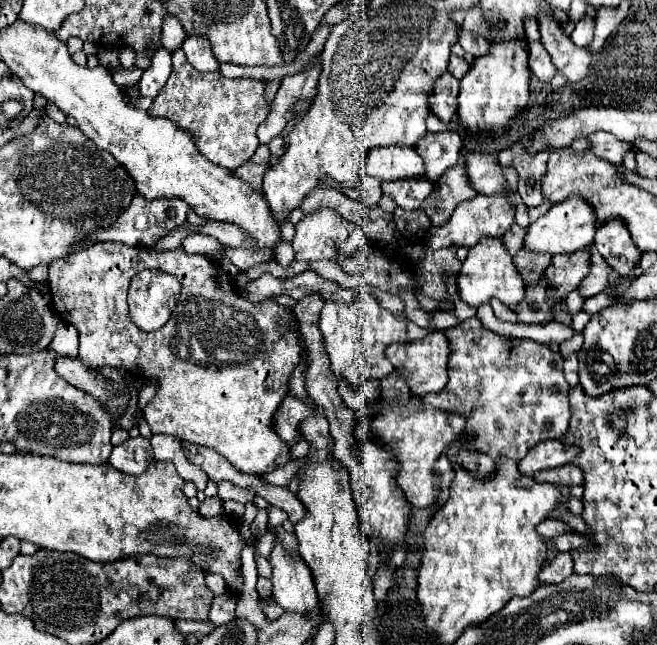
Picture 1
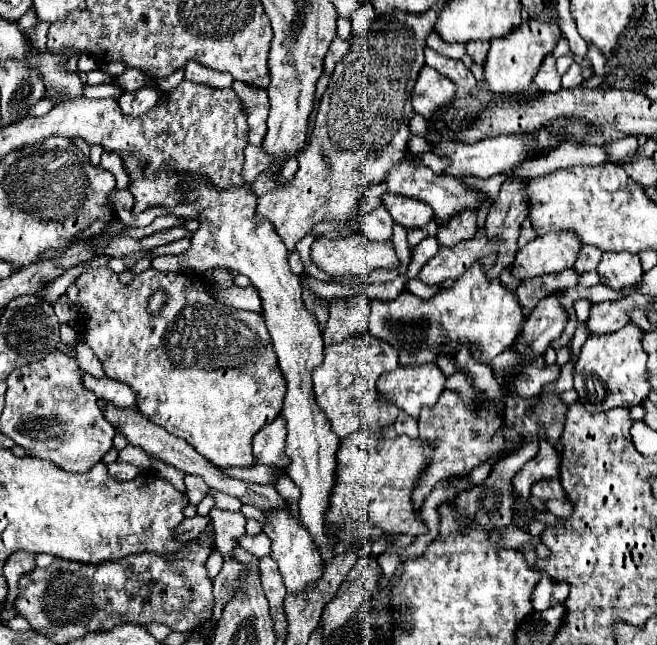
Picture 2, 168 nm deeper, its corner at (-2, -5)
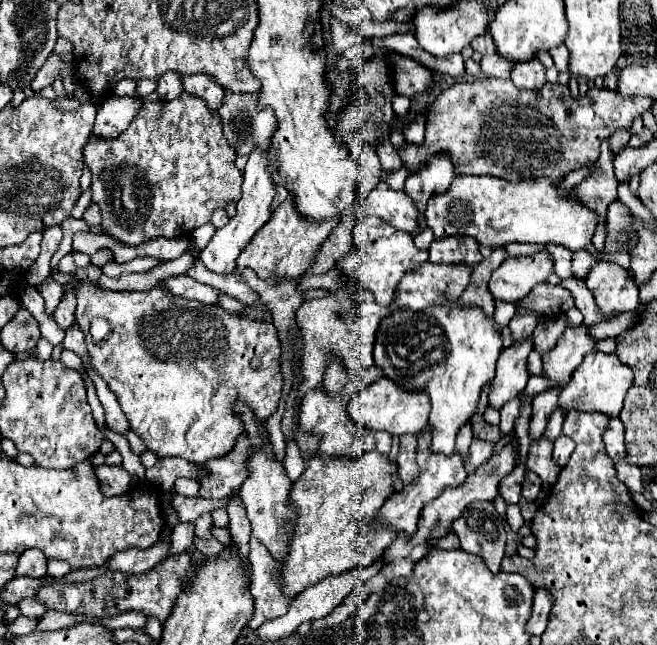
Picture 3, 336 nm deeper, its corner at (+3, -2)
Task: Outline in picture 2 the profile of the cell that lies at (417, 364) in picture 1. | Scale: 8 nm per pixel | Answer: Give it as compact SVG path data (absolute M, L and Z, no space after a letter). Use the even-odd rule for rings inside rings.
M434 365L398 367L378 379L378 393L384 401L418 419L422 407L436 405L444 391L444 381L444 373Z

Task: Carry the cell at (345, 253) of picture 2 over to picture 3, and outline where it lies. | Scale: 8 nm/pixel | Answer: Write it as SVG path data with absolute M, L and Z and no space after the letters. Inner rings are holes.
M393 232L391 238L383 236L383 238L375 240L373 244L369 244L367 248L353 246L343 258L337 260L337 268L341 268L341 272L345 276L353 276L363 288L371 290L373 296L377 296L379 304L389 306L393 290L397 288L401 276L405 272L409 272L409 268L417 268L417 264L423 264L427 260L427 256L429 256L427 250L419 250L413 244L411 234L407 234L407 232Z

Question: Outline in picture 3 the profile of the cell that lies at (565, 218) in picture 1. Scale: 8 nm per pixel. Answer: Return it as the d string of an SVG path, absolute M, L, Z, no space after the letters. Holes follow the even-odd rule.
M547 248L533 256L505 258L503 264L493 272L489 290L493 298L517 302L525 298L539 282L545 282L555 272L555 260Z

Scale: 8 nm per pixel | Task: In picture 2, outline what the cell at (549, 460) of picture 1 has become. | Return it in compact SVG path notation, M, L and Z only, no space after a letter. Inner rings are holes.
M540 441L540 453L536 459L528 461L512 479L514 491L522 497L530 497L530 487L540 479L552 479L560 475L560 457L554 447L546 441Z

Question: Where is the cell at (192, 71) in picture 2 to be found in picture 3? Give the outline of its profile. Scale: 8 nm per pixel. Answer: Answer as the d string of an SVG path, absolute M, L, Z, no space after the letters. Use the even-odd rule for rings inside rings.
M189 74L189 76L183 76L183 88L195 96L201 96L209 108L219 108L221 106L221 100L225 96L225 90L223 86L213 78L213 76L205 76L205 74Z

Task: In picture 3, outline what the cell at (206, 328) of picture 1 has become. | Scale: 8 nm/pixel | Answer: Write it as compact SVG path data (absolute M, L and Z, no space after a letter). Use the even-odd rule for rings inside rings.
M81 280L79 286L77 286L77 310L75 310L75 322L81 326L83 334L85 334L85 344L87 344L87 352L89 352L89 358L91 358L91 366L93 370L109 384L111 392L117 396L119 404L121 404L121 410L125 412L133 432L145 442L147 448L151 448L153 452L157 452L159 456L167 458L167 456L179 456L179 458L185 458L189 462L195 462L195 464L205 464L207 460L211 458L221 458L221 456L227 456L235 442L237 442L237 436L243 434L243 420L241 416L237 416L233 412L233 406L237 402L245 402L249 408L253 408L253 416L257 422L267 422L267 418L275 412L277 408L277 402L281 398L281 388L283 388L283 376L281 376L281 344L279 344L279 336L277 336L277 328L273 326L273 322L259 322L259 320L251 320L247 316L241 316L241 314L233 314L233 312L227 312L225 308L221 306L215 306L215 304L201 304L201 302L195 302L195 300L187 300L187 298L179 298L175 294L171 294L163 282L157 282L155 288L151 290L145 290L145 292L137 292L137 290L123 290L123 292L113 292L113 290L101 290L97 286L97 282L93 280ZM93 318L105 318L109 322L109 336L103 338L103 340L93 340L91 336L91 320Z

